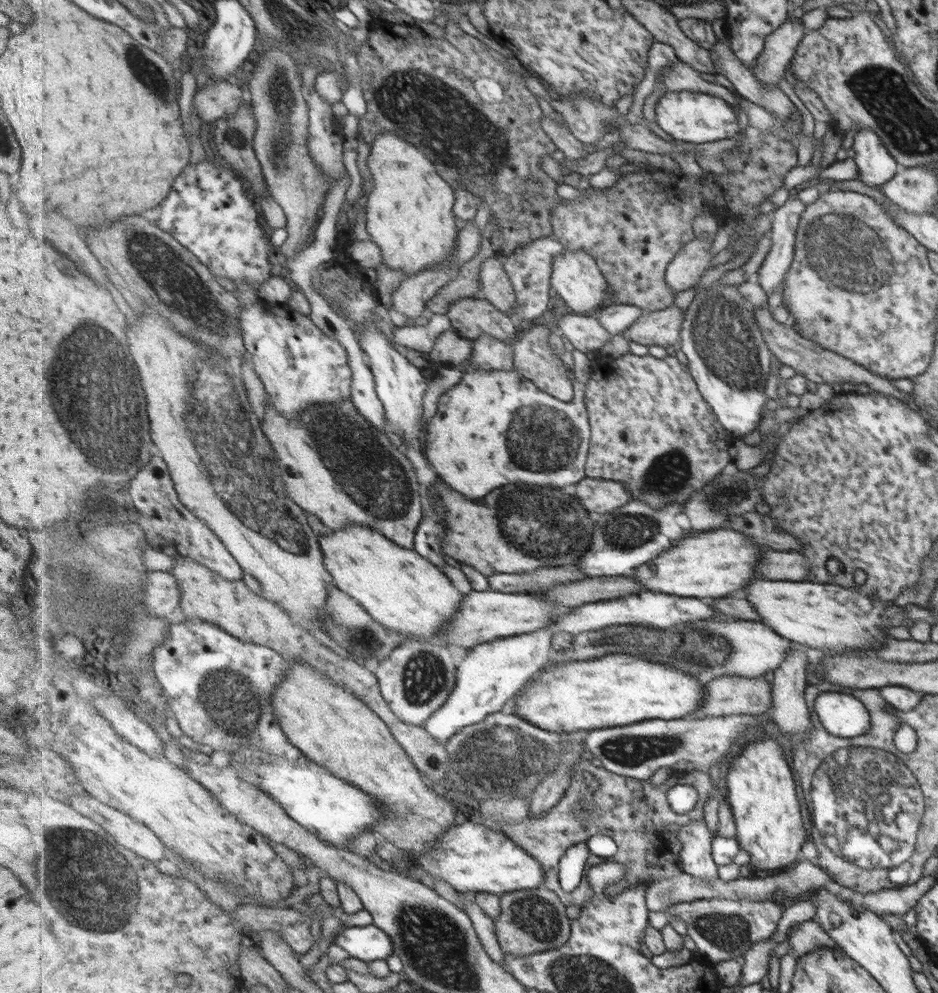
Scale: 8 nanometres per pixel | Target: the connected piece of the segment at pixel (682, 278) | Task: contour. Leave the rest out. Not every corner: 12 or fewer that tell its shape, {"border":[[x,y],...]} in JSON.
{"border":[[695,238],[668,268],[674,291],[693,288],[712,256],[711,242]]}

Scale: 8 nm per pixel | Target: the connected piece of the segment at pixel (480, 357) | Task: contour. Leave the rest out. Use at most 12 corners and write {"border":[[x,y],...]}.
{"border":[[483,335],[469,364],[515,369],[513,342]]}

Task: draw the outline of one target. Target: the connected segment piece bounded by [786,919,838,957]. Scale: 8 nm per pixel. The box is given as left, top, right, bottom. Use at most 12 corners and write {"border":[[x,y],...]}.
{"border":[[811,919],[792,925],[786,936],[795,957],[821,947],[838,948]]}

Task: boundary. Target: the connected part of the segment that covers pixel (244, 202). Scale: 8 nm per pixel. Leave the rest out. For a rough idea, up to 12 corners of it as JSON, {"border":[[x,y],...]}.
{"border":[[188,165],[156,225],[253,288],[269,240],[233,171]]}

